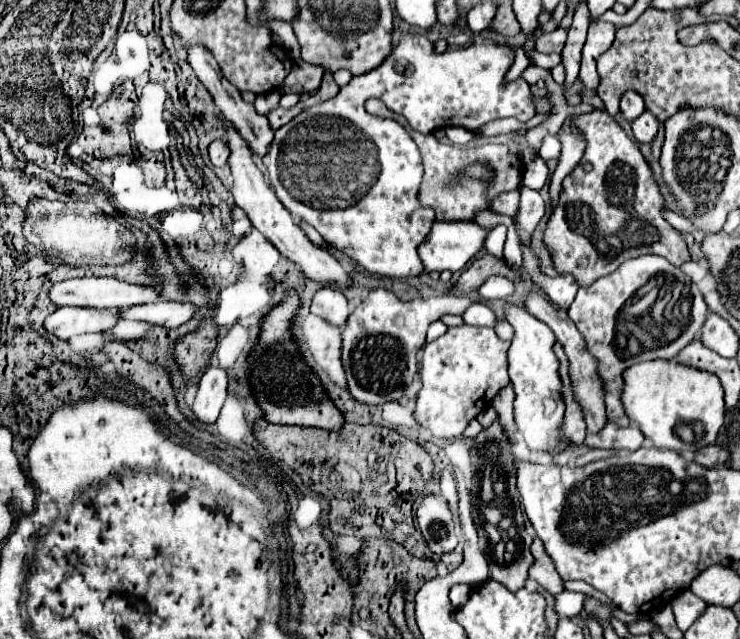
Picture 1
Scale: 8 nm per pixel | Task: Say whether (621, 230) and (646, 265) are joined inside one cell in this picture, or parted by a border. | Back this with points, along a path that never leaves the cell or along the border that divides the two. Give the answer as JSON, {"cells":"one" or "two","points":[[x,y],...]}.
{"cells":"two","points":[[592,283],[600,277],[615,273],[616,269],[626,259],[641,257],[642,255],[661,255],[670,261],[672,265],[682,268]]}

